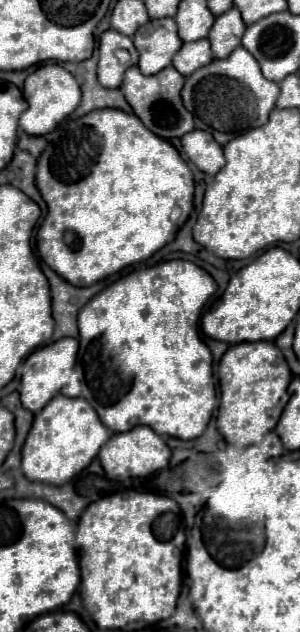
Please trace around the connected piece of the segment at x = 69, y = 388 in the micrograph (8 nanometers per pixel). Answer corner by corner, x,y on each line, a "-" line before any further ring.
80,329
77,338
64,337
50,345
44,345
30,353
22,365
22,387
20,387
20,399
24,409
38,413
54,395
63,394
68,397
82,397
76,395
78,387
77,353
80,351

